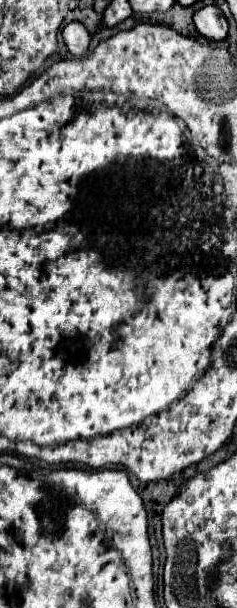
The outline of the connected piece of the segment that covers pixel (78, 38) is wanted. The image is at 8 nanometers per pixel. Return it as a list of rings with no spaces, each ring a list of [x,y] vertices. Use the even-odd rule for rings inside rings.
[[[69,22],[63,28],[63,40],[67,44],[67,50],[75,56],[81,58],[87,54],[89,42],[91,42],[91,34],[87,32],[87,28],[81,22]]]

